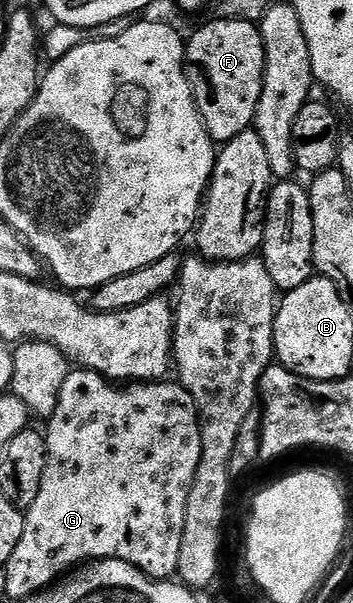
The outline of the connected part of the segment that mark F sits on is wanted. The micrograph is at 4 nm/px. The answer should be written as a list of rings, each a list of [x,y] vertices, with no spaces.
[[[214,18],[214,22],[188,35],[185,60],[190,67],[198,66],[202,76],[209,81],[209,90],[213,94],[196,95],[197,111],[201,113],[214,143],[224,144],[250,129],[257,121],[259,96],[263,96],[265,49],[258,23],[238,18]]]

